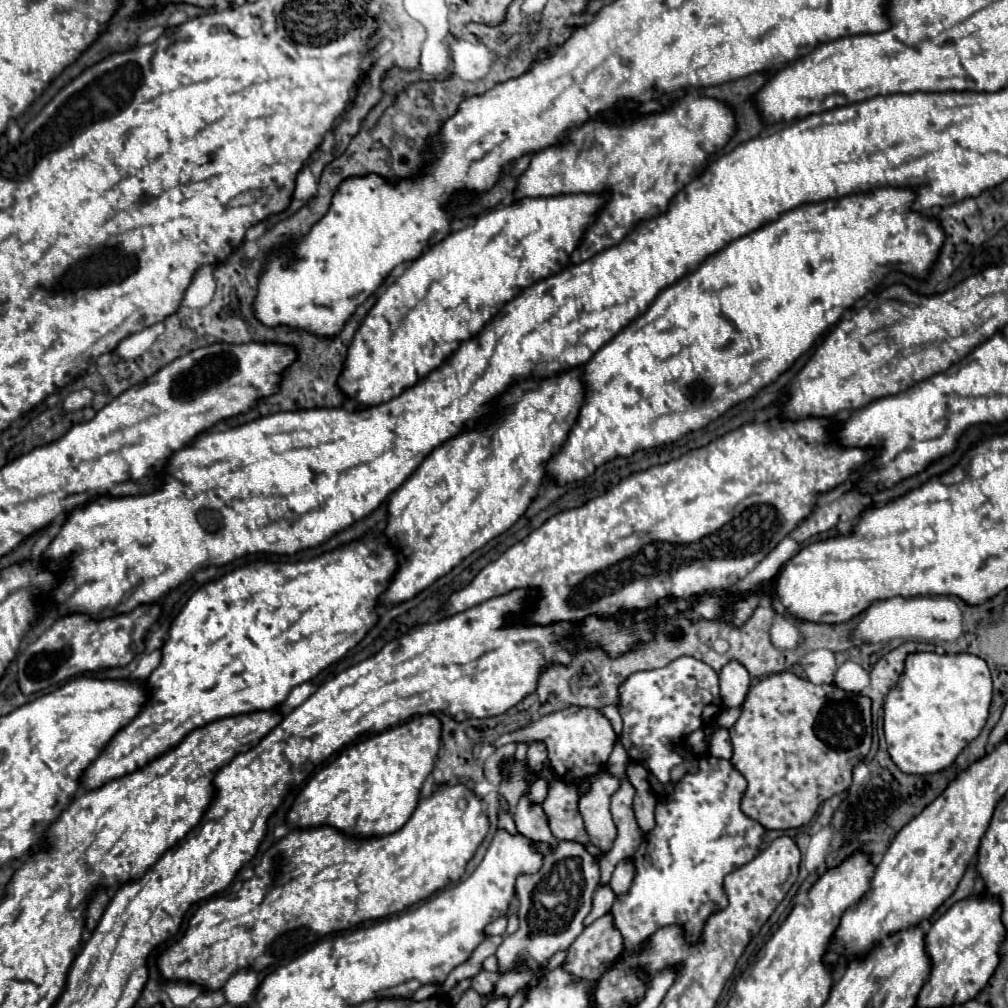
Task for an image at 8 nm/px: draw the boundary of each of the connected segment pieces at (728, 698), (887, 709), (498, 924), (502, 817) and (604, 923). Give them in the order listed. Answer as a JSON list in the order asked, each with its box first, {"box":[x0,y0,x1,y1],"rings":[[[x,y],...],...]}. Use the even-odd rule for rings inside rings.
[{"box":[720,662,750,708],"rings":[[[728,662],[720,672],[720,696],[724,706],[740,708],[750,688],[750,676],[740,662]]]},{"box":[884,652,992,774],"rings":[[[914,652],[914,654],[908,654],[906,656],[904,674],[900,676],[898,684],[890,690],[890,694],[888,694],[886,702],[884,702],[884,736],[886,736],[890,758],[906,774],[934,774],[934,772],[940,772],[942,768],[950,766],[954,762],[954,758],[960,754],[960,750],[966,748],[980,734],[980,730],[984,728],[986,718],[988,718],[990,702],[992,702],[992,676],[990,676],[988,664],[982,658],[978,658],[974,654],[936,654],[936,652]]]},{"box":[486,916,508,936],"rings":[[[506,916],[498,918],[496,922],[492,922],[492,924],[486,926],[486,934],[488,934],[488,936],[502,936],[502,934],[506,932],[506,922],[508,922]]]},{"box":[498,808,516,834],"rings":[[[500,808],[500,812],[498,812],[498,828],[504,828],[510,834],[516,834],[516,824],[514,824],[514,818],[512,818],[512,810],[502,810]]]},{"box":[564,912,620,978],"rings":[[[606,912],[572,942],[564,968],[584,978],[598,978],[600,972],[620,956],[620,952],[620,934],[612,926],[612,918],[608,918]]]}]

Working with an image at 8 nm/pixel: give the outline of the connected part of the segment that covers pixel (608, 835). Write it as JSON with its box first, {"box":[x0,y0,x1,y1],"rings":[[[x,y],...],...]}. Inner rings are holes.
{"box":[578,770,620,852],"rings":[[[602,770],[590,776],[590,786],[578,802],[584,826],[592,842],[596,842],[596,846],[604,846],[604,852],[610,850],[612,840],[616,836],[616,826],[610,814],[610,798],[618,788],[620,780],[612,772]]]}

